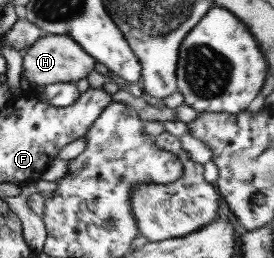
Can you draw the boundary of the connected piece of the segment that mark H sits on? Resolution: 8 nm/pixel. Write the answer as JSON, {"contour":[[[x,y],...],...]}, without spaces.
{"contour":[[[47,33],[38,37],[38,40],[26,47],[21,60],[21,75],[28,82],[40,86],[57,82],[76,83],[93,70],[95,62],[96,60],[86,54],[81,46],[76,44],[69,36]]]}

